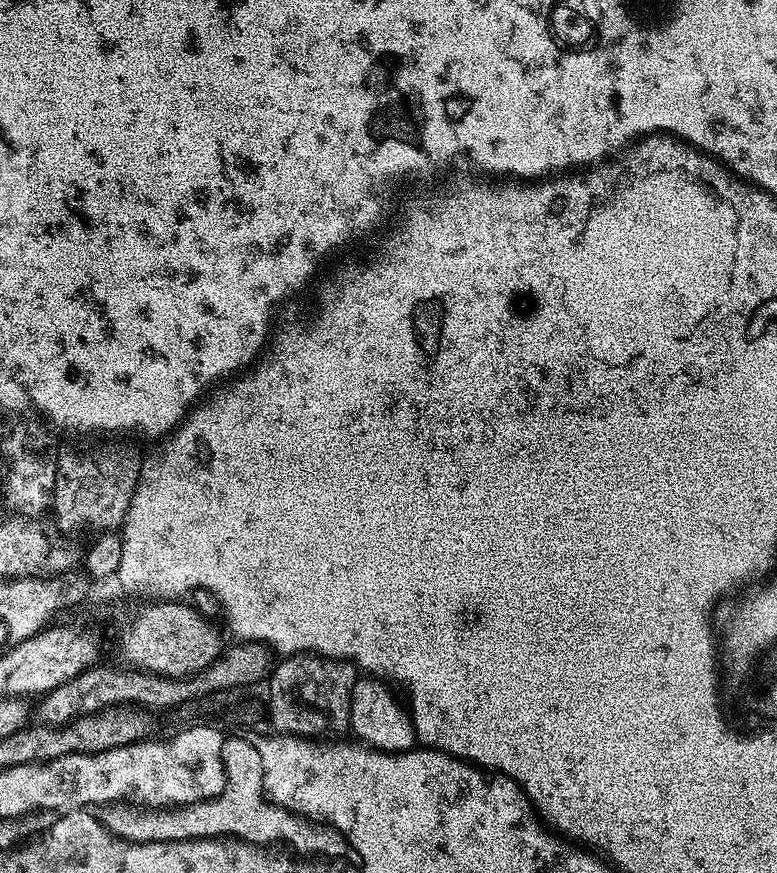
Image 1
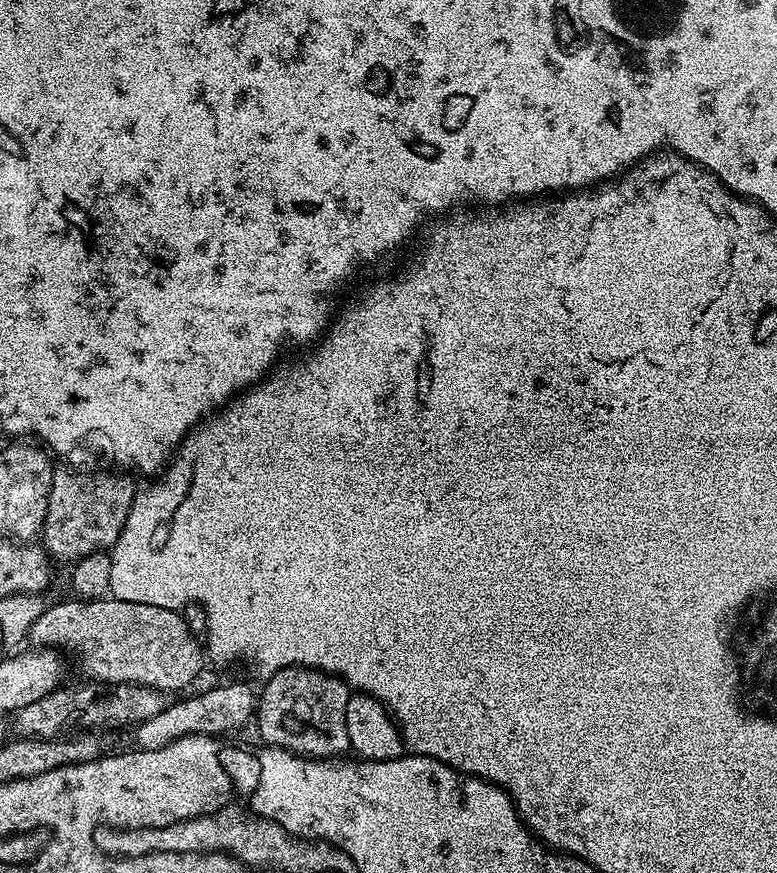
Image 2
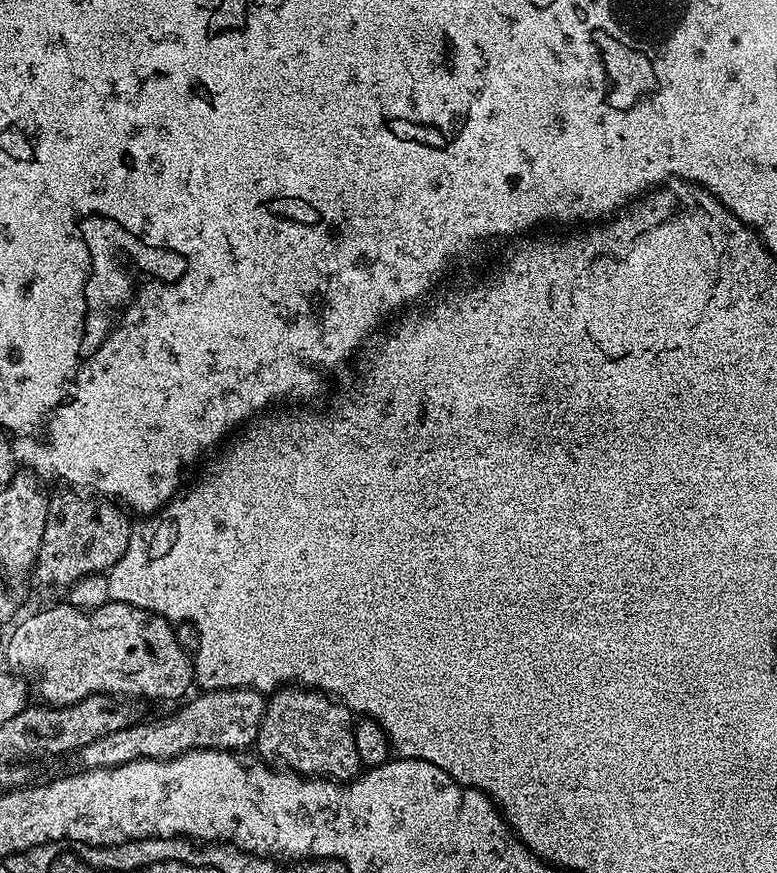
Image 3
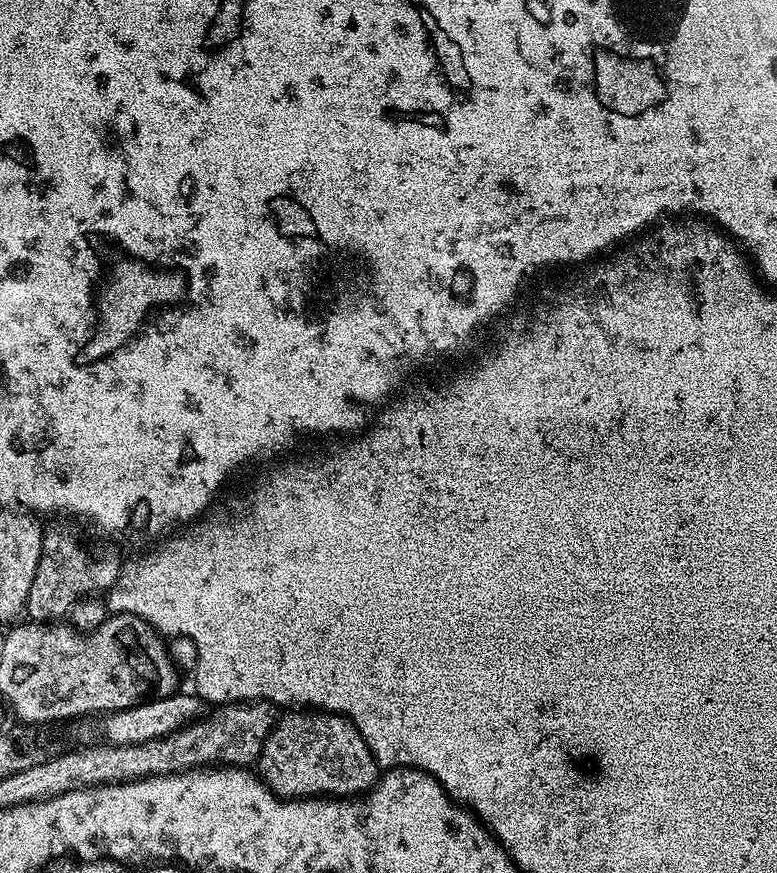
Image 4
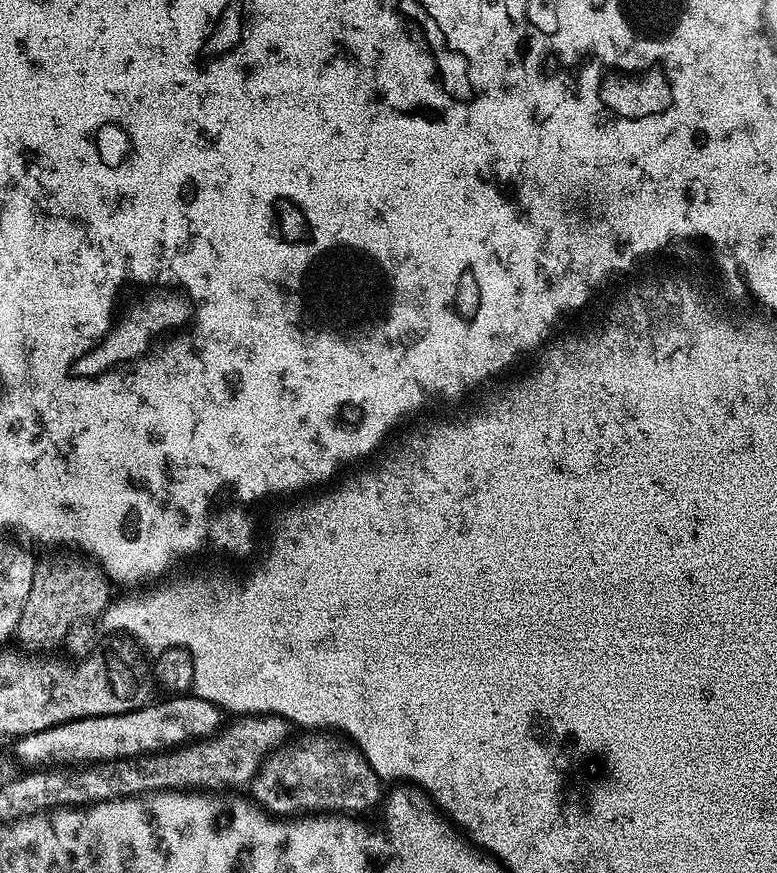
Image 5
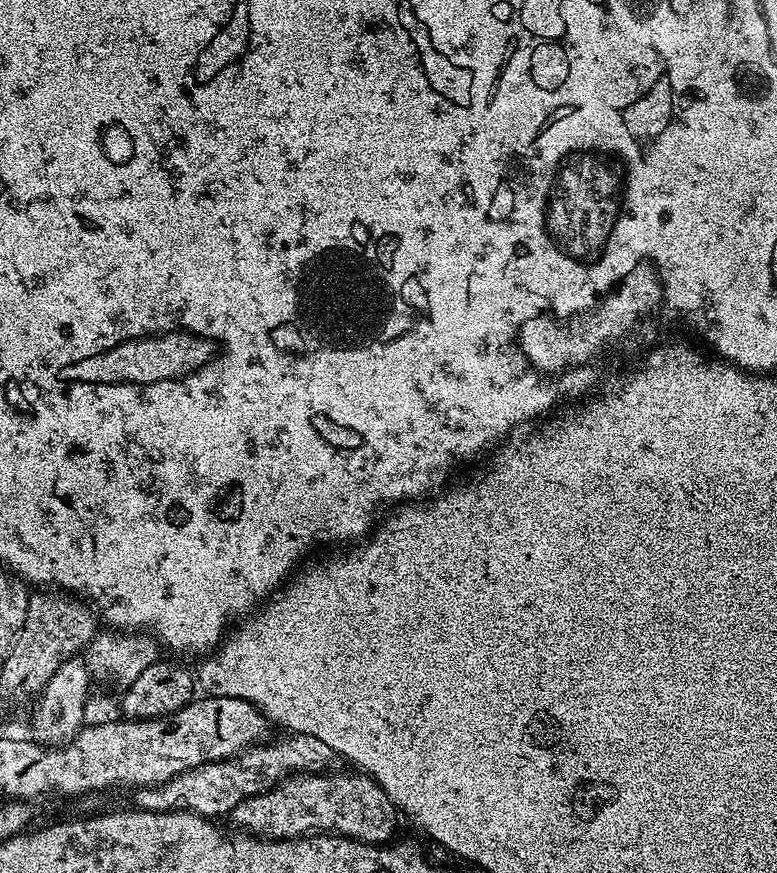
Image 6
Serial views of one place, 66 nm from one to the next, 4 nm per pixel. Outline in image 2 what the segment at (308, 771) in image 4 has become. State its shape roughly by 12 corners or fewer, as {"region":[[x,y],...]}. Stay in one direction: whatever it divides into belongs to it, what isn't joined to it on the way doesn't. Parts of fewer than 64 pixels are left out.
{"region":[[316,668],[263,681],[265,745],[340,758],[350,689]]}

